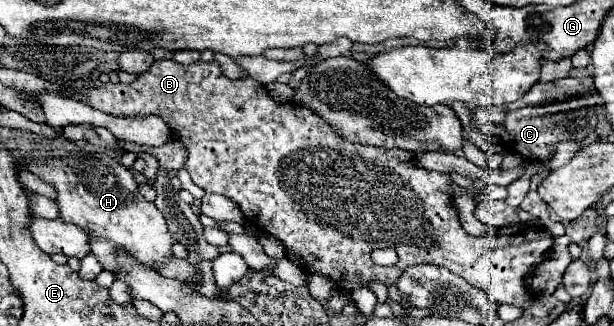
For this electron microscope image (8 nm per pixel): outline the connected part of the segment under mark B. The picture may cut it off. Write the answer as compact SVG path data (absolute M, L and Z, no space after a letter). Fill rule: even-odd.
M155 60L153 66L131 84L107 82L97 88L83 86L81 90L67 90L79 92L83 104L111 116L155 114L163 118L175 138L185 146L185 168L197 186L209 194L221 194L233 200L253 226L281 240L289 260L299 260L307 274L311 274L313 264L315 274L327 276L347 292L369 288L373 282L393 286L407 266L427 262L445 266L473 286L483 288L497 304L511 304L525 310L535 298L529 280L537 272L537 266L547 260L553 248L553 234L533 224L501 228L485 236L461 232L463 226L451 204L453 180L449 174L419 166L417 152L345 142L319 114L313 114L313 110L299 104L275 102L265 86L253 78L229 80L215 60L199 60L189 66L175 60ZM373 248L393 248L399 262L389 268L373 264Z

